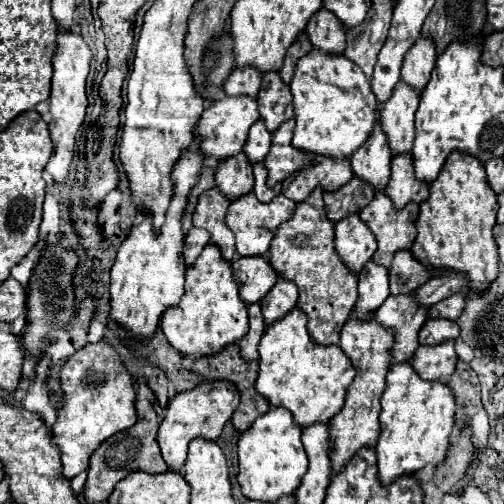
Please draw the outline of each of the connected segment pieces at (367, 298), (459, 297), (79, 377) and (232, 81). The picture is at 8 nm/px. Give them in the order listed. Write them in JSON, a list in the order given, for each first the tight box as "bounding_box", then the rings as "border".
[{"bounding_box":[354,260,388,318],"border":[[[368,260],[358,274],[358,302],[354,308],[356,318],[366,318],[372,310],[378,310],[380,304],[388,298],[388,270],[374,260]]]},{"bounding_box":[428,292,466,320],"border":[[[456,292],[450,298],[440,300],[438,304],[434,304],[428,310],[428,318],[448,318],[448,320],[456,320],[466,308],[466,294],[464,292]]]},{"bounding_box":[52,340,136,478],"border":[[[104,340],[76,350],[64,364],[60,380],[66,398],[58,408],[52,436],[62,454],[64,474],[74,478],[86,470],[88,458],[100,442],[136,424],[136,388],[132,374],[120,360],[120,354]]]},{"bounding_box":[224,66,262,96],"border":[[[250,66],[236,68],[224,84],[226,96],[236,96],[236,94],[256,96],[258,88],[260,88],[260,80],[262,80],[262,72],[258,72],[254,66],[252,68]]]}]

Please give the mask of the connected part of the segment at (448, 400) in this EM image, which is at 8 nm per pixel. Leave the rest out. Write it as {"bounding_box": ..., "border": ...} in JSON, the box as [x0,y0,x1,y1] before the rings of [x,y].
{"bounding_box":[376,362,456,484],"border":[[[410,362],[392,364],[382,394],[382,434],[376,444],[378,476],[382,484],[390,484],[398,476],[418,472],[426,464],[438,464],[448,450],[448,438],[454,428],[456,400],[444,382],[422,380]]]}

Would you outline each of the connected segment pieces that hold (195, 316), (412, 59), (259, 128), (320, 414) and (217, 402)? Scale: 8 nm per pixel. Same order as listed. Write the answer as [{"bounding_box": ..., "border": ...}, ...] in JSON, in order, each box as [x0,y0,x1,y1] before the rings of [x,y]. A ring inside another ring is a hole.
[{"bounding_box":[162,244,248,356],"border":[[[206,244],[198,260],[186,268],[186,292],[178,306],[164,312],[162,330],[168,342],[186,356],[208,356],[226,344],[238,342],[248,332],[248,308],[238,294],[232,262],[224,260],[216,244]]]},{"bounding_box":[402,36,436,90],"border":[[[420,36],[404,56],[402,80],[422,90],[428,84],[428,76],[436,62],[436,44],[428,36]]]},{"bounding_box":[244,120,272,162],"border":[[[256,120],[250,126],[248,132],[248,140],[244,144],[244,152],[246,156],[250,156],[250,162],[262,162],[270,150],[270,142],[272,142],[272,134],[268,132],[264,120]]]},{"bounding_box":[256,276,356,426],"border":[[[282,276],[262,300],[262,314],[268,328],[258,344],[260,374],[256,390],[268,398],[272,406],[290,410],[300,426],[310,426],[314,422],[328,422],[342,410],[346,390],[356,376],[356,368],[340,346],[324,346],[312,340],[308,332],[308,316],[296,306],[296,302],[298,286]]]},{"bounding_box":[158,380,240,470],"border":[[[224,380],[202,382],[202,384],[194,386],[192,390],[176,394],[170,400],[170,404],[166,406],[166,416],[158,428],[158,444],[160,444],[162,456],[170,470],[180,470],[184,466],[188,444],[192,438],[202,436],[202,438],[216,440],[220,436],[224,424],[232,418],[236,406],[240,404],[240,392],[232,384],[228,384],[228,388],[226,388],[226,384],[228,382],[224,382]]]}]

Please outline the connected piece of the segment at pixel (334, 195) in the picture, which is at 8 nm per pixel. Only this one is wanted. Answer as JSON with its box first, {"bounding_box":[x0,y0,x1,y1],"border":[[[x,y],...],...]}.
{"bounding_box":[324,176,374,222],"border":[[[354,176],[342,188],[338,188],[334,192],[324,192],[328,218],[332,222],[342,220],[350,212],[358,212],[360,208],[364,208],[372,200],[372,196],[374,196],[374,188],[368,182]]]}

